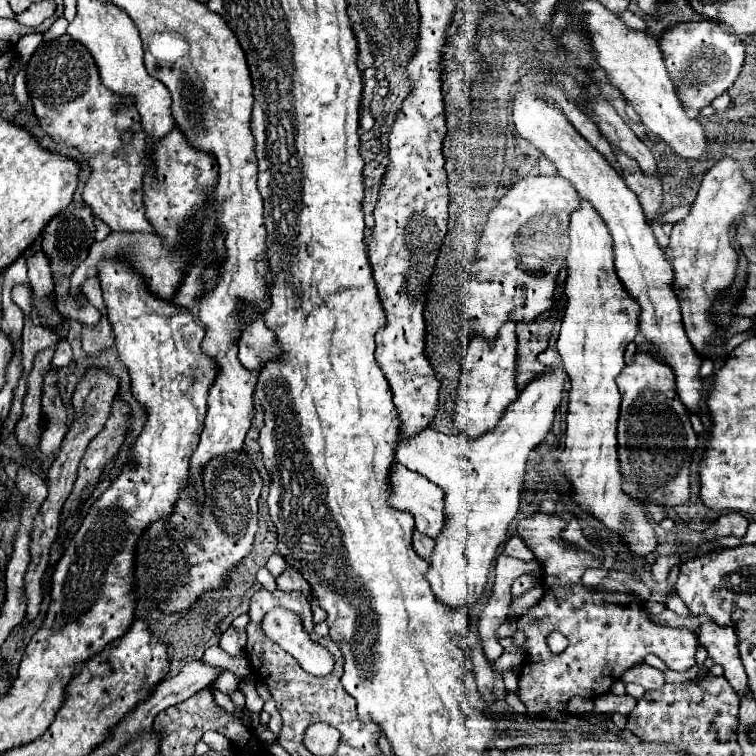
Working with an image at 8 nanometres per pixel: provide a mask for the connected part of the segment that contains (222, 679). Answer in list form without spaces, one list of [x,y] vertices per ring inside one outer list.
[[[224,671],[224,673],[218,677],[218,691],[222,691],[222,693],[232,693],[232,691],[236,691],[236,687],[238,687],[238,679],[236,679],[234,673]]]

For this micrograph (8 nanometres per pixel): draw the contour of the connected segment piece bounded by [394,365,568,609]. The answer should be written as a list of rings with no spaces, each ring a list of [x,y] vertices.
[[[560,365],[554,367],[552,373],[528,383],[500,417],[496,429],[476,441],[468,441],[462,435],[444,435],[434,427],[426,427],[412,435],[398,433],[394,461],[428,477],[446,491],[444,507],[448,525],[436,539],[426,571],[436,599],[444,605],[452,609],[470,609],[484,597],[490,563],[498,547],[508,541],[508,525],[518,513],[528,455],[546,439],[566,381],[568,375]]]

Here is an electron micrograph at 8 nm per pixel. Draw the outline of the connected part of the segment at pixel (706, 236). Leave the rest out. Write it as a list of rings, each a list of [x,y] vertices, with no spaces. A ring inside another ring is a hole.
[[[732,159],[718,161],[702,179],[696,201],[690,205],[688,217],[674,223],[670,245],[666,249],[666,261],[674,271],[674,295],[680,303],[684,331],[696,351],[702,351],[704,345],[718,333],[710,323],[710,307],[718,301],[724,289],[730,287],[736,267],[738,253],[730,243],[732,223],[738,221],[748,209],[752,199],[752,185],[742,177],[738,163]]]

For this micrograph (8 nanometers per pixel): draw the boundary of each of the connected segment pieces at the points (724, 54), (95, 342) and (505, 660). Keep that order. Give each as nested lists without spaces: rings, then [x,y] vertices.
[[[710,19],[688,21],[664,29],[658,39],[658,47],[684,109],[692,107],[700,111],[702,107],[710,105],[718,95],[726,93],[732,87],[744,65],[742,41],[736,35],[728,33],[724,25]]]
[[[102,313],[100,321],[94,327],[82,325],[82,349],[88,355],[98,355],[112,345],[114,345],[114,331],[108,323],[106,313]]]
[[[506,637],[499,639],[500,645],[504,647],[504,653],[494,661],[494,667],[502,673],[506,669],[514,669],[518,665],[522,665],[524,661],[524,651],[514,643],[514,637]]]

